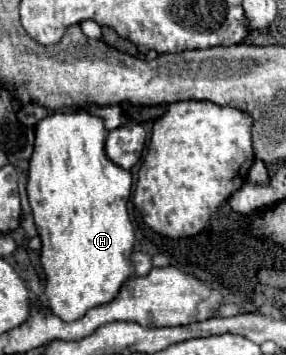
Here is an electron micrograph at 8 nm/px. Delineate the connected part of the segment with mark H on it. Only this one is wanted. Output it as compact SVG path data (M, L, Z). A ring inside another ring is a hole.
M87 111L53 113L41 119L35 129L37 143L29 161L27 195L39 237L43 241L41 267L45 273L47 307L61 321L71 323L81 319L89 309L113 301L121 285L135 275L135 267L131 263L135 229L127 211L133 181L129 171L107 159L103 149L107 131L99 117L93 117Z

